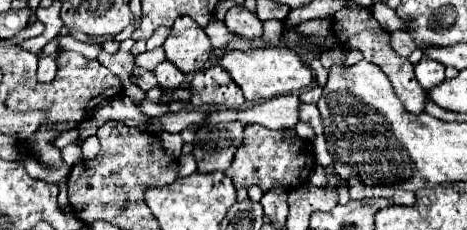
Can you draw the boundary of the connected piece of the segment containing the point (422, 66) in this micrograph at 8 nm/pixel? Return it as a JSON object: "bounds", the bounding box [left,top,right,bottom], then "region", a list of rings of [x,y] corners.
{"bounds":[415,56,445,90],"region":[[[423,56],[421,62],[415,66],[415,76],[417,76],[417,82],[421,84],[423,90],[431,90],[437,82],[443,82],[443,72],[445,72],[445,66]]]}

